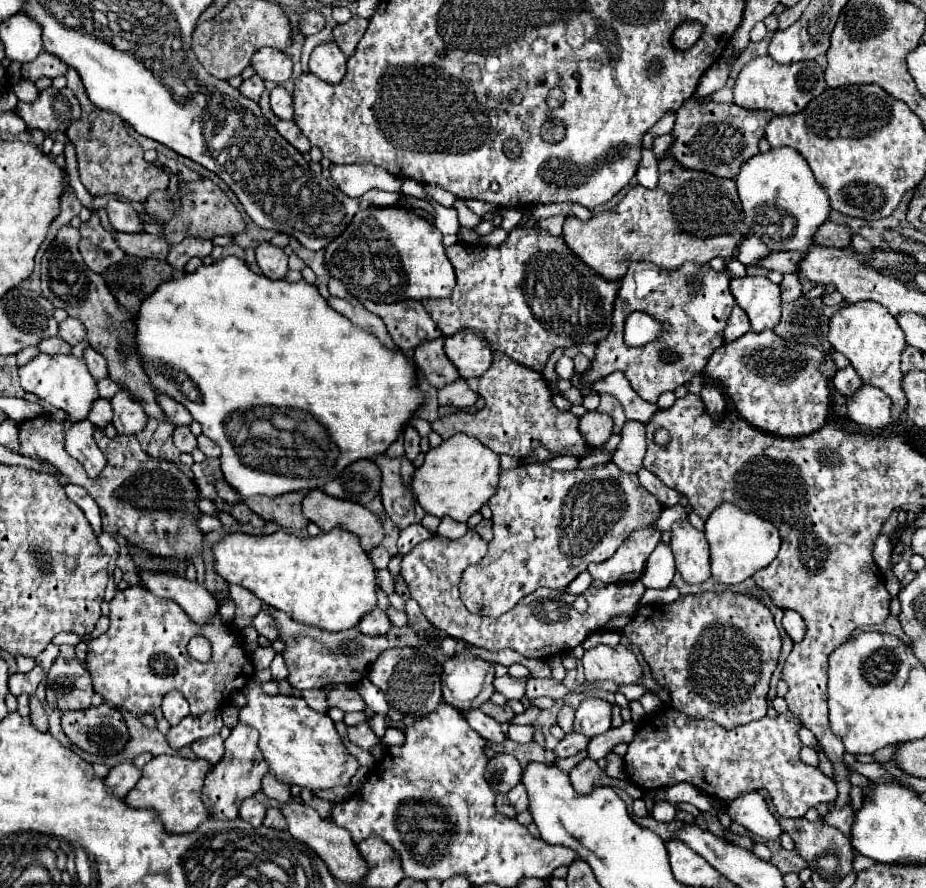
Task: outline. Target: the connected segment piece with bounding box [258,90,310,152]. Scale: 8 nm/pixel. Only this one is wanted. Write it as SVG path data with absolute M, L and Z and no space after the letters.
M268 90L262 94L262 98L260 98L260 108L262 108L262 114L276 126L276 130L296 148L296 150L300 150L300 152L308 152L310 150L310 142L308 142L308 138L304 138L302 134L300 134L300 128L296 126L296 122L292 122L292 120L280 120L280 118L276 118L272 112L270 112L270 104L268 104Z

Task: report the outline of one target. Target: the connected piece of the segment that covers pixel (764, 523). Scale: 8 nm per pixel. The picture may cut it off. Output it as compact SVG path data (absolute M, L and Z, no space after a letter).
M720 504L706 520L706 538L710 544L712 578L720 584L738 584L756 570L768 566L780 548L780 534L768 520L746 512L734 504Z

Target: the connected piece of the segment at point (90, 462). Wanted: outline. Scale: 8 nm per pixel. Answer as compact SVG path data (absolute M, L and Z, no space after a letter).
M84 420L66 430L66 442L64 442L66 452L84 466L84 470L90 478L96 478L106 464L104 454L100 452L100 448L94 442L94 436L92 436L94 430L96 430L96 426L90 424L88 420Z

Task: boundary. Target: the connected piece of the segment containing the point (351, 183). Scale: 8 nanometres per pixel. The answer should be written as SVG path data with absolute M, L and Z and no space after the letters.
M332 164L330 174L350 198L358 198L372 188L398 192L402 186L402 178L394 178L394 174L374 164Z

